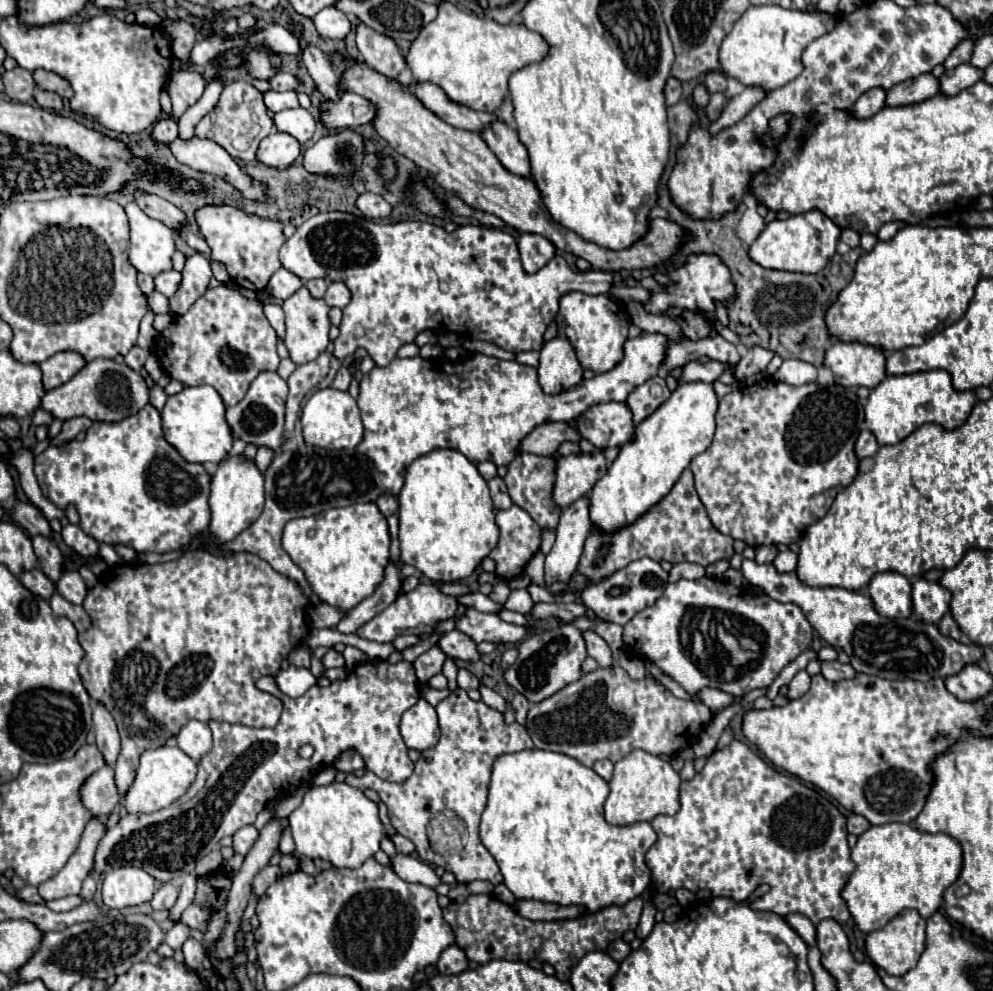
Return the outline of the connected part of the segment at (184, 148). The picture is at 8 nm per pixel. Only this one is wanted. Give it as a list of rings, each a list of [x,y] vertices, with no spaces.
[[[176,138],[168,148],[174,152],[178,162],[182,162],[194,170],[208,172],[216,178],[222,178],[224,182],[232,184],[238,192],[242,192],[242,196],[246,200],[252,200],[252,202],[266,202],[268,200],[266,184],[248,176],[230,158],[230,154],[226,150],[222,150],[222,146],[218,146],[216,142],[198,140],[198,138],[182,142],[180,138]]]

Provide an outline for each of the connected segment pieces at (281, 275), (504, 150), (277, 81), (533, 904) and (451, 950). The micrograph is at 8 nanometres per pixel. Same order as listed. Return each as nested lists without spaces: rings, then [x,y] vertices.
[[[280,268],[272,274],[268,286],[264,288],[270,296],[274,298],[280,298],[280,300],[286,300],[288,296],[292,296],[298,288],[302,286],[302,280],[298,276],[294,276],[292,272],[288,272],[286,268]]]
[[[498,120],[482,130],[482,138],[506,170],[524,178],[532,176],[526,146],[518,142],[518,134],[512,128],[508,128],[504,122]]]
[[[278,72],[278,74],[274,74],[274,78],[268,78],[268,84],[270,84],[272,90],[276,90],[276,92],[284,92],[284,90],[296,90],[298,80],[296,80],[292,74]]]
[[[516,900],[510,906],[514,906],[514,910],[518,910],[518,914],[522,914],[522,918],[530,918],[530,920],[564,920],[564,918],[578,918],[580,914],[584,914],[584,910],[578,908],[578,906],[564,908],[564,906],[558,906],[558,904],[546,904],[546,902],[538,902],[538,900]]]
[[[456,944],[448,946],[438,960],[438,972],[440,974],[460,974],[468,968],[468,958],[464,954],[462,948],[458,948]]]

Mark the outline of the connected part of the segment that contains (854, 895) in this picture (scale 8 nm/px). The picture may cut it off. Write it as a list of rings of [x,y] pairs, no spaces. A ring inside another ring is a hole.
[[[902,822],[870,826],[858,836],[850,858],[856,868],[842,888],[842,898],[856,926],[866,934],[880,930],[906,908],[914,908],[920,916],[930,918],[940,908],[944,890],[958,878],[962,868],[962,848],[954,838],[926,834]]]

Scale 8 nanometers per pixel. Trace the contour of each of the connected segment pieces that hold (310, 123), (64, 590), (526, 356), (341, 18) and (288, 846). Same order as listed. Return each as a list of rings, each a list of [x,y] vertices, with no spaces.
[[[292,108],[274,114],[274,126],[278,132],[286,132],[294,136],[300,144],[306,144],[316,130],[316,120],[308,110]]]
[[[70,570],[70,572],[64,572],[62,578],[56,582],[56,592],[72,604],[82,604],[88,590],[82,576],[76,570]]]
[[[528,350],[528,352],[520,352],[520,354],[516,354],[516,360],[520,362],[520,364],[528,364],[528,366],[538,366],[538,360],[540,358],[540,352],[536,352],[536,350]]]
[[[324,8],[320,10],[314,18],[312,18],[316,30],[320,32],[320,36],[324,38],[338,38],[344,40],[350,32],[352,32],[352,22],[348,20],[348,16],[338,10],[338,8]]]
[[[288,826],[282,828],[282,838],[280,838],[280,842],[278,842],[278,850],[280,850],[282,854],[288,854],[288,852],[294,850],[294,840],[292,840],[292,836],[290,836],[290,828],[288,828]]]

